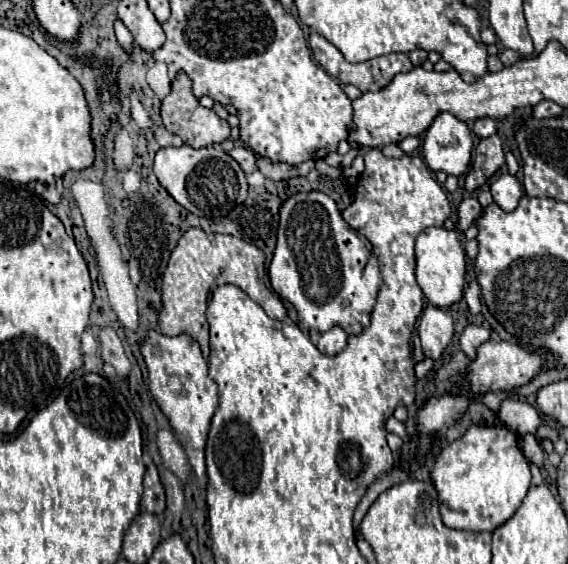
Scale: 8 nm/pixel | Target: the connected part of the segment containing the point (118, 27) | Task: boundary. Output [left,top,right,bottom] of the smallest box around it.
[114,21,134,53]

